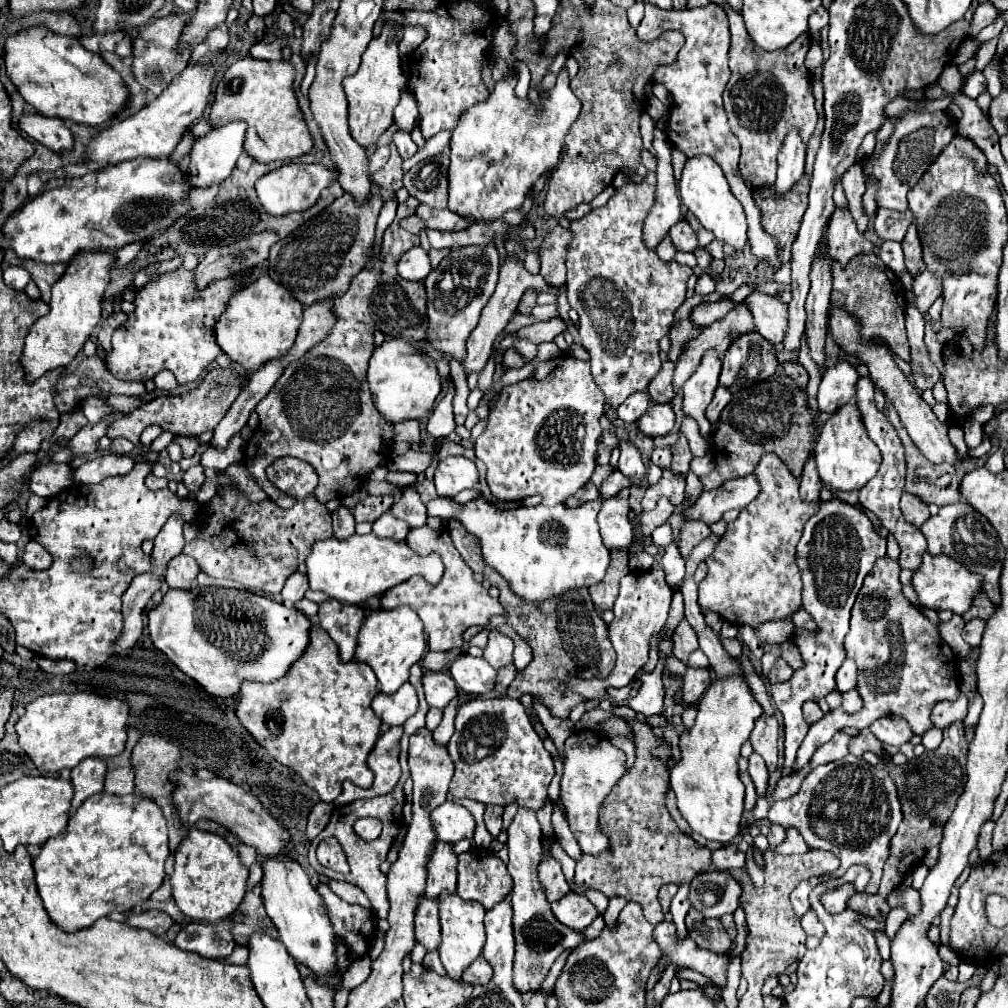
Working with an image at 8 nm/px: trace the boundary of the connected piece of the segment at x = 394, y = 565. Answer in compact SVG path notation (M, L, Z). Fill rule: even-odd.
M384 513L374 521L374 533L368 535L352 535L346 541L326 539L318 541L312 547L310 557L306 559L310 589L324 591L332 599L340 603L364 603L374 595L382 595L386 589L408 581L414 575L422 575L430 585L440 583L444 575L444 563L438 553L430 553L426 557L412 551L404 539L410 531L410 525L396 519L394 515ZM388 537L388 539L382 539ZM396 539L396 541L394 541Z

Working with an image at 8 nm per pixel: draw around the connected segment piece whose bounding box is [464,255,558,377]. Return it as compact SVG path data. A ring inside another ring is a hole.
M506 255L502 267L500 267L500 279L498 279L498 285L496 285L496 291L494 295L488 299L486 307L482 309L482 317L480 317L480 323L478 327L470 333L470 339L466 341L466 359L464 359L464 371L466 371L466 377L470 373L480 373L484 369L484 365L488 363L490 355L492 355L492 347L494 347L494 341L498 337L498 333L506 327L506 323L512 319L512 315L516 313L516 305L522 297L522 293L526 289L538 289L538 291L546 291L546 293L554 293L558 295L558 289L556 287L548 287L544 283L544 279L540 275L530 275L526 269L524 269L524 261L518 257L518 255Z

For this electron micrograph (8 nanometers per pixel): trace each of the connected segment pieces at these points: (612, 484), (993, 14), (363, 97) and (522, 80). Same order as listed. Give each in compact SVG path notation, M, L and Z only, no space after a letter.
M614 471L614 473L610 473L606 479L604 479L604 483L600 485L600 489L598 489L598 495L600 495L600 499L606 499L606 497L614 497L620 489L624 489L624 487L630 487L630 481L624 477L624 475L620 475L618 471Z
M990 1L980 3L980 5L976 7L976 13L974 13L972 21L970 21L970 35L968 35L968 39L970 39L972 35L976 35L978 31L982 31L986 25L990 25L996 17L998 17L998 9L996 9Z
M384 21L380 35L374 37L370 41L368 49L364 51L358 71L354 75L346 77L342 83L346 99L348 99L350 133L362 147L376 145L380 135L392 125L392 113L400 101L400 91L406 87L406 83L408 83L408 79L402 75L402 69L400 69L398 33L396 33L394 25Z
M514 61L510 63L510 67L516 71L518 75L518 85L516 85L516 95L518 97L526 97L528 95L528 87L530 87L530 71L522 61Z

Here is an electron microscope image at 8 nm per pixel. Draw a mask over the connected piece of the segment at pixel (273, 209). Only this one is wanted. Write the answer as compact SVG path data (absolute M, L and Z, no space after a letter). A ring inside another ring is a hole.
M286 163L276 171L266 173L262 179L258 179L256 183L256 193L260 197L260 203L264 205L264 209L270 215L288 215L292 211L306 211L310 209L320 193L332 183L336 181L336 171L322 167L318 163Z

